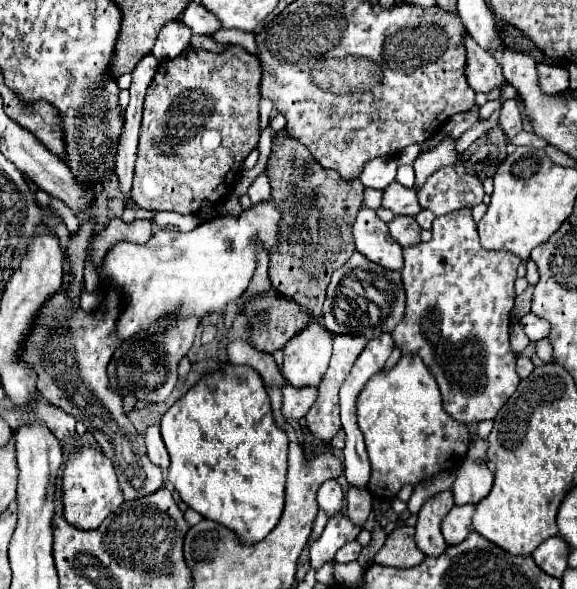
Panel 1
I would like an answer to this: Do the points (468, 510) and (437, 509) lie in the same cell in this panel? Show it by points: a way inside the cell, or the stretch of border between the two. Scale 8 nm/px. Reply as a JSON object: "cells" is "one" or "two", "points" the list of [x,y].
{"cells":"two","points":[[447,546],[446,540],[442,535],[441,522],[444,520],[444,517],[446,517],[446,515],[450,513],[452,507],[455,506]]}

